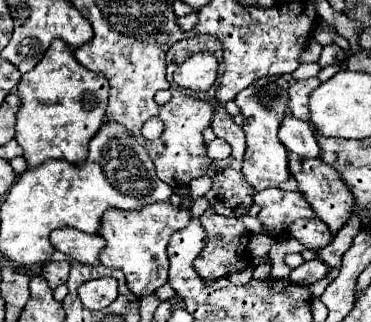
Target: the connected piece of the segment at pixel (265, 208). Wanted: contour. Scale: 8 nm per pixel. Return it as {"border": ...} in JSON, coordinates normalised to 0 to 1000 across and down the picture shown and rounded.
{"border":[[[714,587],[687,599],[687,630],[704,643],[693,668],[698,693],[714,705],[714,724],[736,742],[768,736],[779,724],[779,699],[795,680],[844,680],[849,661],[806,593],[757,593],[757,587]]]}

